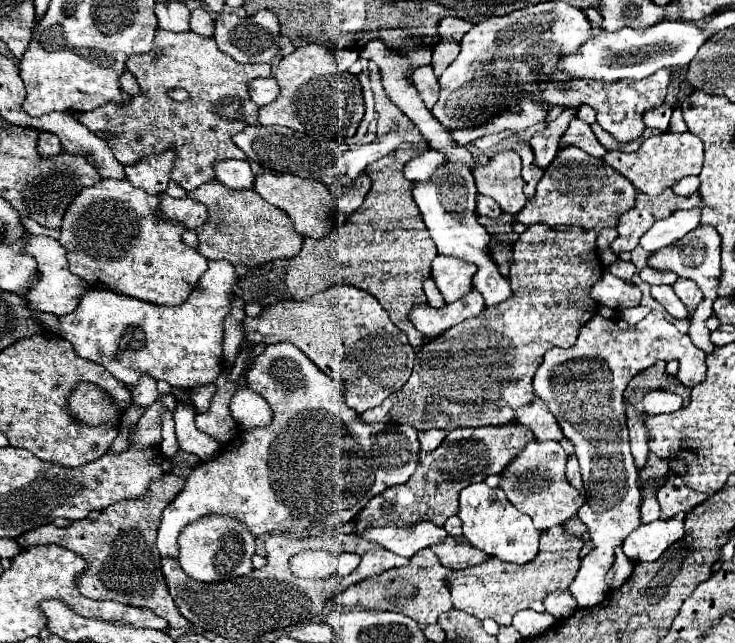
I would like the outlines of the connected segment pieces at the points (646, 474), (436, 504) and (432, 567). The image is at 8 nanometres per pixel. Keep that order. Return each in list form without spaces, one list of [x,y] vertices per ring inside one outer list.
[[[648,455],[648,465],[640,471],[640,481],[646,483],[650,479],[660,479],[666,481],[670,475],[670,467],[666,467],[666,463],[662,463],[662,459],[658,459],[656,455]]]
[[[508,423],[502,427],[462,427],[454,429],[446,435],[442,445],[428,453],[420,455],[418,469],[404,485],[394,485],[384,493],[372,497],[368,505],[356,515],[356,533],[360,535],[368,527],[404,527],[432,521],[442,527],[448,517],[456,515],[459,507],[460,491],[476,481],[484,481],[488,475],[500,473],[512,455],[518,455],[526,443],[530,443],[534,435],[526,431],[526,427],[518,427],[516,423]]]
[[[422,549],[410,557],[408,565],[394,567],[390,571],[384,571],[382,575],[368,577],[362,583],[356,583],[356,585],[348,587],[346,591],[338,593],[334,597],[334,603],[394,611],[394,613],[402,613],[406,617],[412,617],[420,625],[430,625],[430,623],[438,621],[442,611],[448,611],[452,607],[450,589],[446,587],[448,573],[450,573],[450,569],[442,567],[438,563],[438,557],[430,549]]]

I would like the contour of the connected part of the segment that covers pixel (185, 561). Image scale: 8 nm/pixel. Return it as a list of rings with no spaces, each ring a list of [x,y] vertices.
[[[204,515],[192,523],[188,523],[178,537],[178,561],[186,575],[196,581],[214,583],[214,581],[230,581],[234,577],[242,577],[250,573],[252,555],[256,549],[256,539],[250,529],[238,519],[230,519],[228,515]]]

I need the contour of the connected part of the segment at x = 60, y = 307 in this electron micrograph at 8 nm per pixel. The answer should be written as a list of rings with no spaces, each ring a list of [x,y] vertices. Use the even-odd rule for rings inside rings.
[[[32,235],[32,239],[26,243],[26,249],[24,249],[24,251],[38,261],[38,271],[40,271],[40,275],[42,275],[42,283],[38,283],[36,289],[30,289],[30,291],[26,293],[26,303],[28,303],[34,311],[54,313],[54,315],[58,315],[58,317],[72,313],[72,311],[78,307],[82,295],[88,291],[88,285],[86,285],[86,281],[82,281],[78,275],[70,273],[64,247],[62,247],[58,241],[50,239],[50,237]]]

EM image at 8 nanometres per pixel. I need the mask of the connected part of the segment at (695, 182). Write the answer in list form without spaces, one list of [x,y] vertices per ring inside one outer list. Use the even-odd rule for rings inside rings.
[[[688,176],[676,182],[671,189],[680,196],[688,196],[694,192],[698,192],[700,181],[698,176]]]

